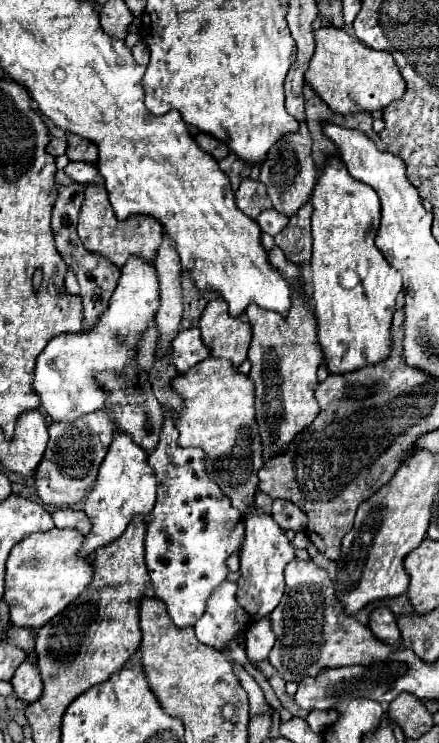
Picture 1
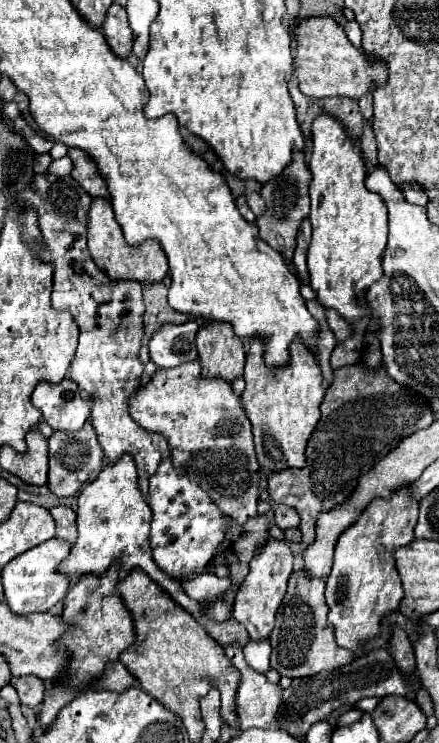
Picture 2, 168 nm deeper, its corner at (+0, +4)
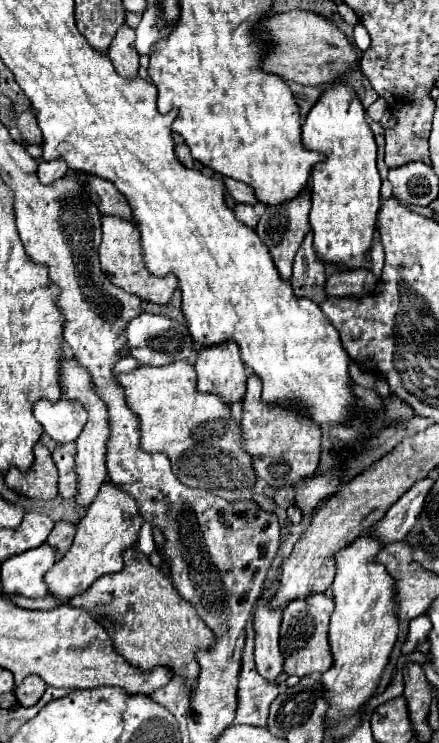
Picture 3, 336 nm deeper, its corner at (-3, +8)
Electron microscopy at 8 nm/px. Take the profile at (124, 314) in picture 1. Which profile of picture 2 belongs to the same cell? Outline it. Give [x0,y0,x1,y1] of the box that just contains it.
[31,378,91,432]

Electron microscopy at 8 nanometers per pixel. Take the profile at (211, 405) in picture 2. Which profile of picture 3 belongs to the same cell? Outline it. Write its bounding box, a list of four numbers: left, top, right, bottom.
[116,362,256,502]

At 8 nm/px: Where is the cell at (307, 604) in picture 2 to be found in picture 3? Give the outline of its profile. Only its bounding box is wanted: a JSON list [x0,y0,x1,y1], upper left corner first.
[280,594,334,676]

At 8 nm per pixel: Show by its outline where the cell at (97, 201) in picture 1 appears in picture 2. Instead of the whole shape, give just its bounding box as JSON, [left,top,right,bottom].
[87,198,167,282]

